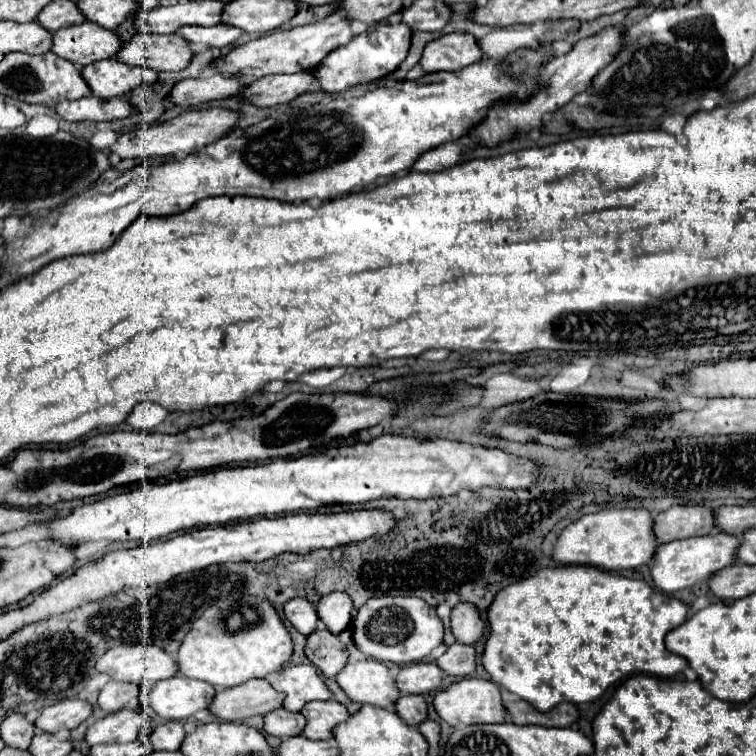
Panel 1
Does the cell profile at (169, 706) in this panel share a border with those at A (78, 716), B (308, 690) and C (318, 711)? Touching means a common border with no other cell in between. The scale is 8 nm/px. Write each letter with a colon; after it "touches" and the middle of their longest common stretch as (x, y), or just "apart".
A: apart
B: apart
C: apart

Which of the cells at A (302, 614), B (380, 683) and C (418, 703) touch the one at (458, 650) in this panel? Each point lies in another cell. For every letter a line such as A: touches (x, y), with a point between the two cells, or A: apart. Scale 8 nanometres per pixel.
A: apart
B: apart
C: apart

